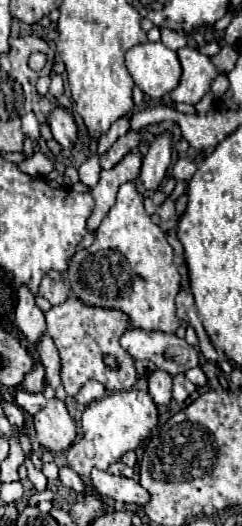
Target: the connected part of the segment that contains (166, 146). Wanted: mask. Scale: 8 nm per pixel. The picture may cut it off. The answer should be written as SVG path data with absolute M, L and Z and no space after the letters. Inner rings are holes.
M173 133L155 137L143 157L139 179L147 191L157 191L173 161Z

